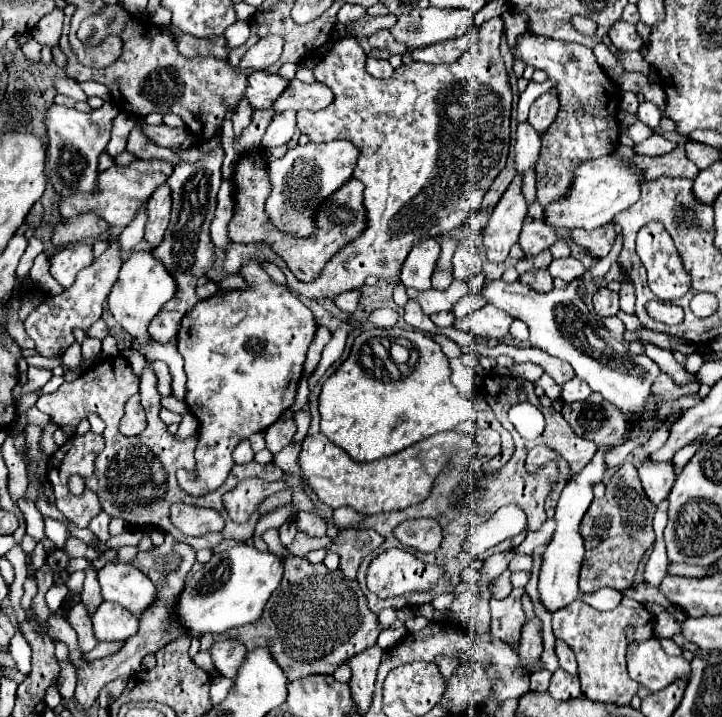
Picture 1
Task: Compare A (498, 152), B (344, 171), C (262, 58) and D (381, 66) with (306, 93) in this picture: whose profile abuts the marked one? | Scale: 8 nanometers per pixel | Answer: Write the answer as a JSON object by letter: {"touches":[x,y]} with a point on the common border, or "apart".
{"A":{"touches":[323,108]},"B":"apart","C":"apart","D":"apart"}

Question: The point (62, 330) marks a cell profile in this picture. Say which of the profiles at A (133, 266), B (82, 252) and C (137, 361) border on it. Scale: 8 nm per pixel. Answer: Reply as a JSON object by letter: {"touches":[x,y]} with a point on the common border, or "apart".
{"A":{"touches":[115,282]},"B":{"touches":[78,273]},"C":"apart"}

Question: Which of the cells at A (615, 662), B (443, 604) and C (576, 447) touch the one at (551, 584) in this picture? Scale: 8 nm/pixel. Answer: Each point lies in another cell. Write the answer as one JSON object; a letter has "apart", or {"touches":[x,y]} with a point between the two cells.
{"A":{"touches":[587,604]},"B":"apart","C":{"touches":[586,463]}}

